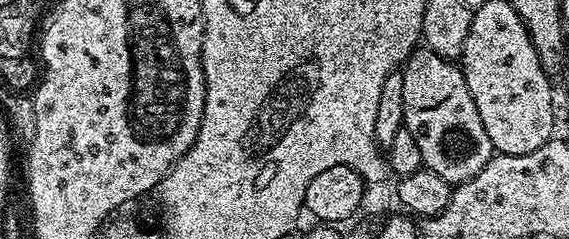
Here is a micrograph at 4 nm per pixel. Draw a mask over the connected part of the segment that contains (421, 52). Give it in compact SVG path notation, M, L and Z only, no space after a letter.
M416 47L407 57L401 68L405 86L405 118L403 123L413 134L417 147L421 149L421 158L430 172L441 174L445 182L458 186L471 180L491 160L493 149L489 134L485 134L485 125L481 123L481 114L477 114L477 102L469 94L469 86L463 77L462 67L436 54L432 48Z

